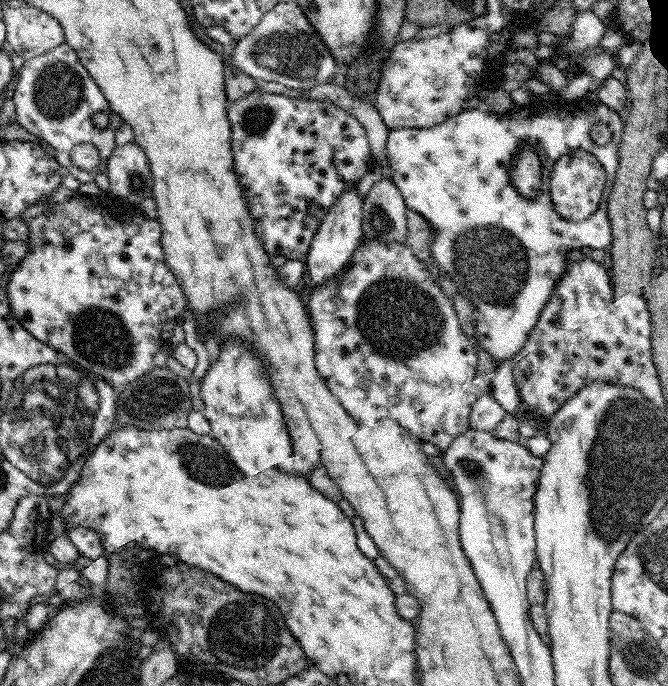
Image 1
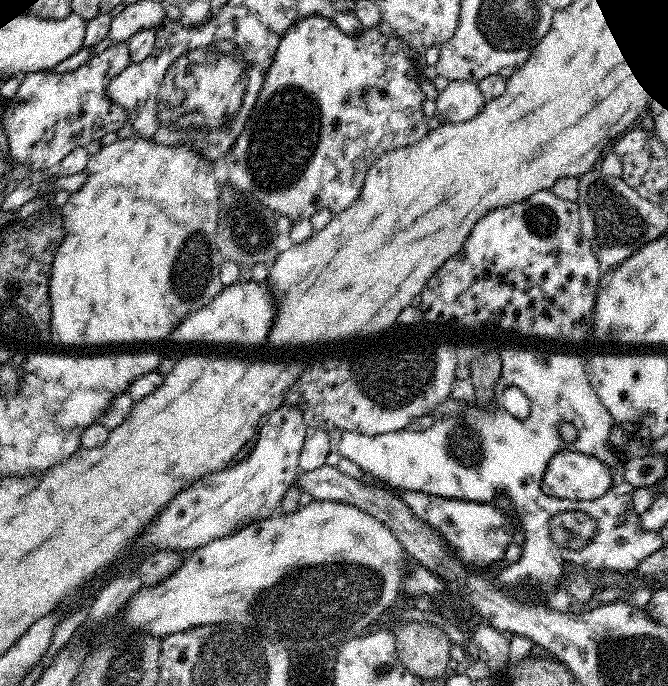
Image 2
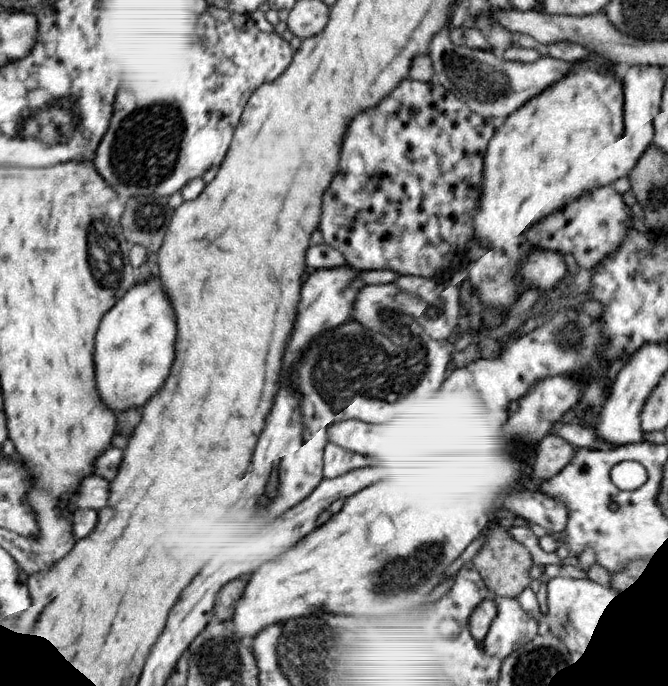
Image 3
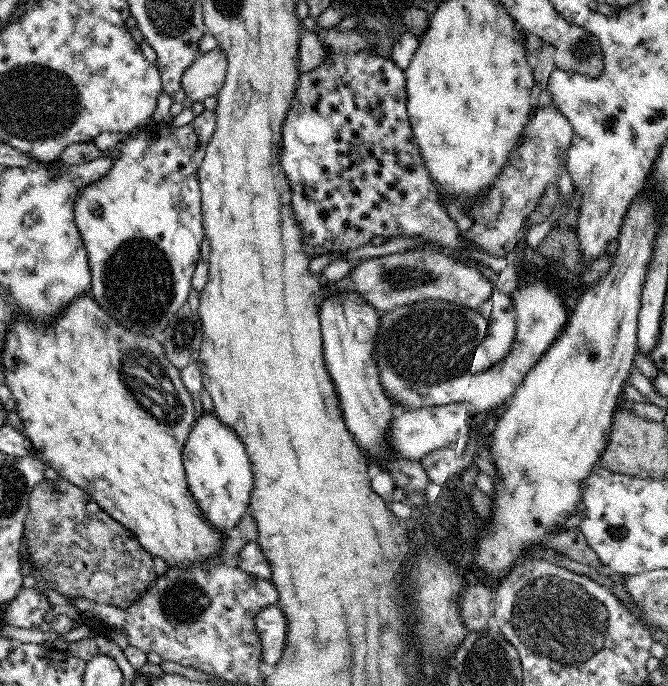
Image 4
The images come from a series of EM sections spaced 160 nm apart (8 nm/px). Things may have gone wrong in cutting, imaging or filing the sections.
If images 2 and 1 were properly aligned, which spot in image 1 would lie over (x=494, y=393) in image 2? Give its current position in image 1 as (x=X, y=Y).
(x=448, y=227)

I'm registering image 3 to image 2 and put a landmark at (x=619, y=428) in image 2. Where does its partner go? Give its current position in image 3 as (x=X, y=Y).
(x=585, y=267)

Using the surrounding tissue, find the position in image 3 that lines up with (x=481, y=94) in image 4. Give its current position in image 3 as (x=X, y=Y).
(x=544, y=186)

